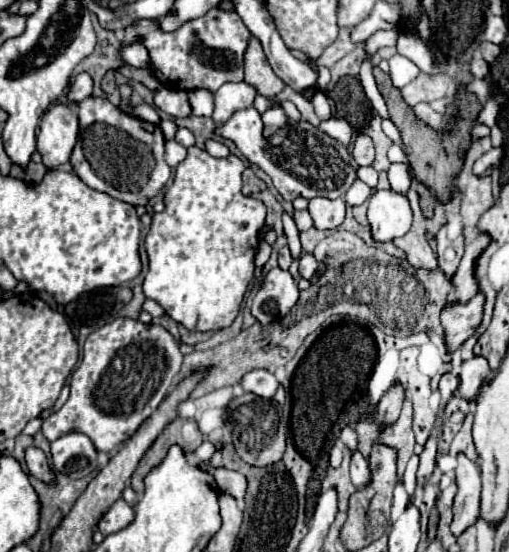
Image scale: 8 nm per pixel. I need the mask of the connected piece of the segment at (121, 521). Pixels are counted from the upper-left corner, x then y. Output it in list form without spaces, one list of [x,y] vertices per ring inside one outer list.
[[[119,498],[119,500],[107,510],[107,514],[101,518],[101,522],[99,522],[99,532],[101,532],[103,536],[109,536],[109,534],[113,534],[113,532],[119,532],[119,530],[123,530],[125,526],[129,526],[129,524],[133,522],[133,516],[135,516],[133,508],[131,508],[123,498]]]

